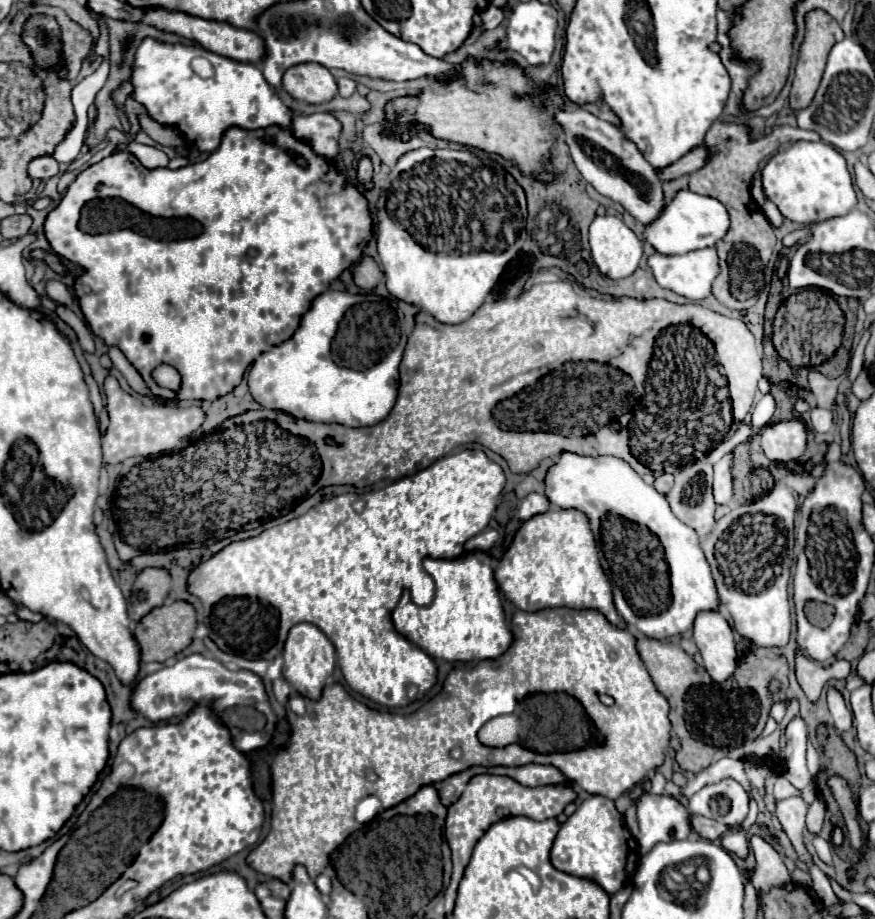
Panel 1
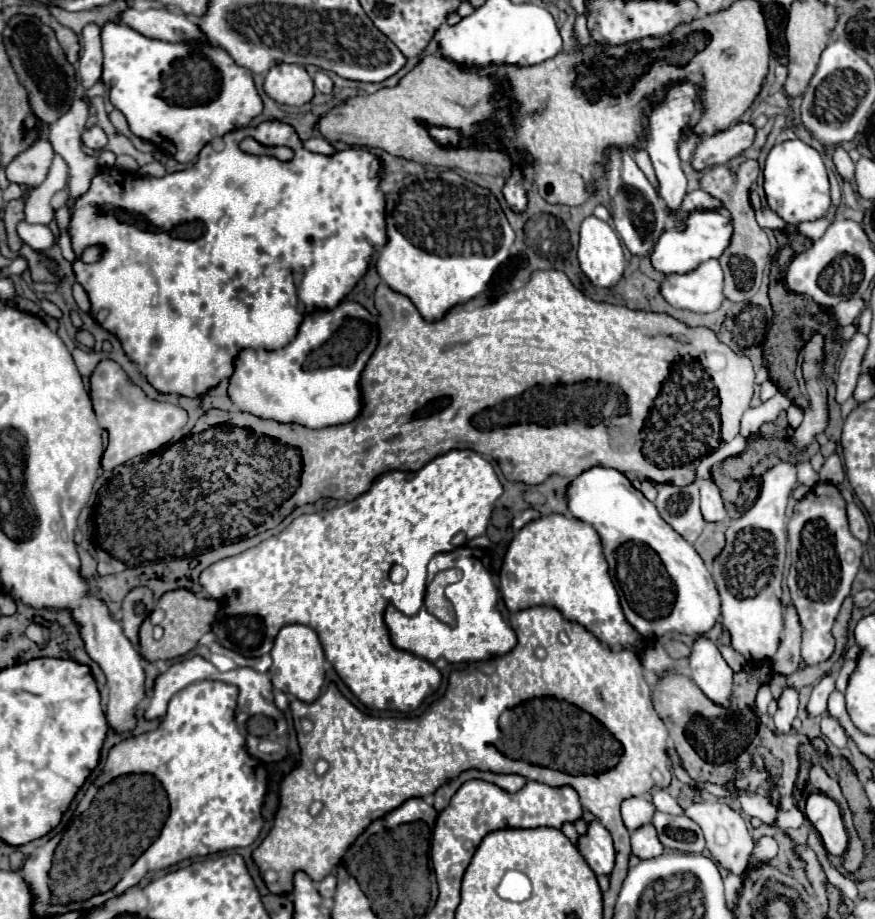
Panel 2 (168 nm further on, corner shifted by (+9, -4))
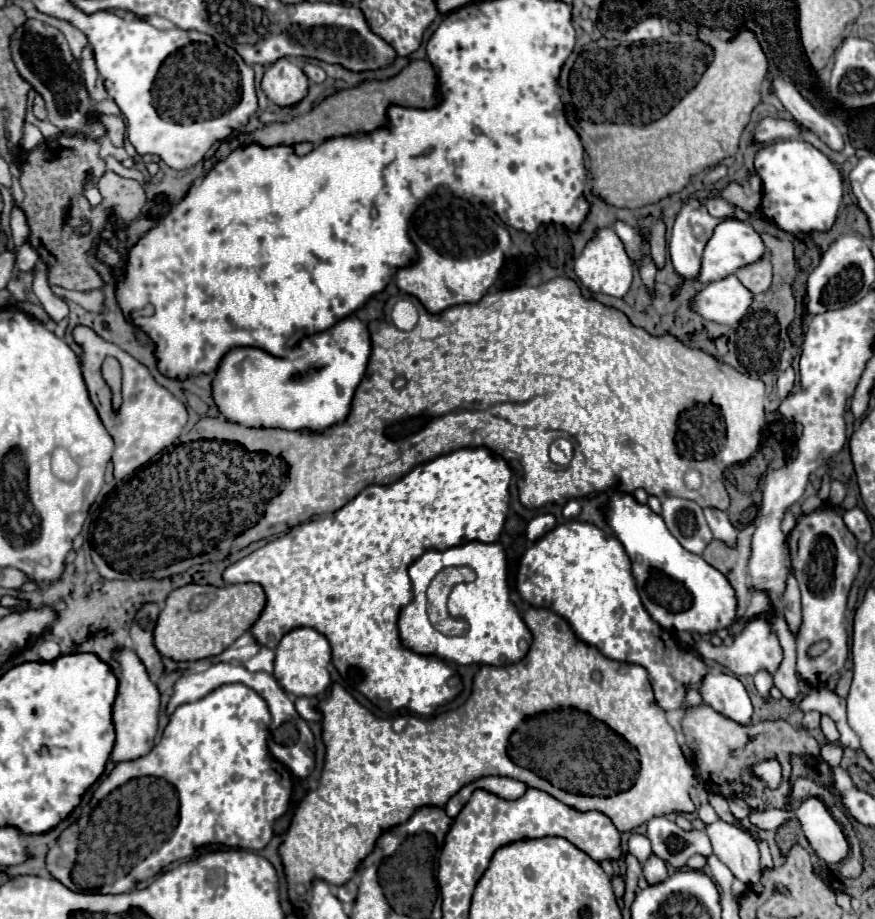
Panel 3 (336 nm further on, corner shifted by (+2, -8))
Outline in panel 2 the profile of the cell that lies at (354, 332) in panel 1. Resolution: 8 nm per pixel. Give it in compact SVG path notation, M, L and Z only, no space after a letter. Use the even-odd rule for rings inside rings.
M343 300L333 310L313 310L301 322L295 340L287 346L279 350L243 350L237 356L235 372L229 380L229 398L243 412L277 422L295 422L305 428L327 428L353 422L363 410L363 394L359 386L361 372L365 370L379 344L379 330L375 320L377 318L367 308L353 300Z

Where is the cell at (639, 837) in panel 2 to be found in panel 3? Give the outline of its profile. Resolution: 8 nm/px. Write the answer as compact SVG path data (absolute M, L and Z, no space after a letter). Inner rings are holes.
M654 854L648 858L648 862L644 864L644 878L648 884L660 884L668 878L668 868L664 862L660 862L660 858L656 858Z

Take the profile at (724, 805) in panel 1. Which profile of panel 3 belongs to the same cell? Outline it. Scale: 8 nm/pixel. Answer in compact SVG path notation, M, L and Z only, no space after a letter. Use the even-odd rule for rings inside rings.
M716 820L706 826L706 832L712 840L714 854L730 868L730 872L744 884L756 884L760 880L760 854L754 838L740 828Z

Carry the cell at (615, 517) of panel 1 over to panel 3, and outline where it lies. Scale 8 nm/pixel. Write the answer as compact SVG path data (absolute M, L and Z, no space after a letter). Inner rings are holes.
M614 492L606 510L606 520L632 560L632 574L648 614L660 626L680 632L712 634L734 622L738 600L728 578L702 556L684 550L666 528L660 514L652 512L646 504L638 504L630 494L620 496Z

